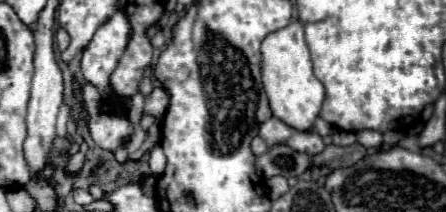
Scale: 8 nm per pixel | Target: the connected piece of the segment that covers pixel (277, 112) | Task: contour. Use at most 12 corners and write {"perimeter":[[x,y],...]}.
{"perimeter":[[303,24],[261,44],[273,116],[311,132],[325,100]]}

